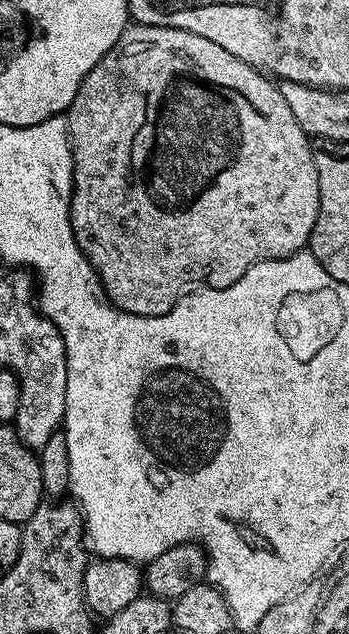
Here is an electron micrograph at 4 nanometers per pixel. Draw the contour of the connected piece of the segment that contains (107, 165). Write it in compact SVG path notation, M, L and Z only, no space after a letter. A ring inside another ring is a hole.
M129 24L128 28L106 51L106 55L82 79L78 95L66 111L68 135L72 143L72 230L78 247L100 276L103 296L130 315L157 317L168 313L177 301L193 287L225 289L230 283L238 283L250 267L258 261L281 261L301 252L307 246L318 219L320 188L318 167L314 167L314 155L307 133L298 127L290 103L282 95L279 84L271 76L255 69L247 61L230 55L218 43L194 35L194 31L182 31L165 25Z

